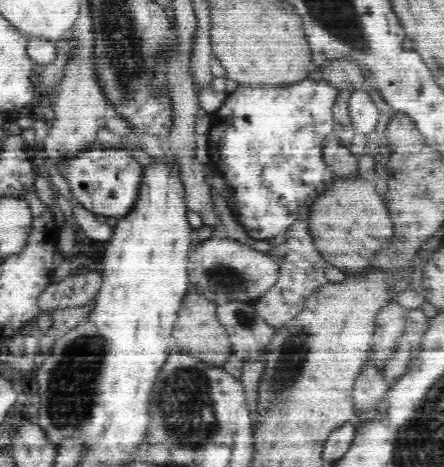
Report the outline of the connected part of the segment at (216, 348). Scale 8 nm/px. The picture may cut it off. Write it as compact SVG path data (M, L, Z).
M201 292L187 293L178 313L173 336L176 338L178 350L188 353L208 366L223 368L228 358L235 354L229 332L221 323L218 305L208 300Z

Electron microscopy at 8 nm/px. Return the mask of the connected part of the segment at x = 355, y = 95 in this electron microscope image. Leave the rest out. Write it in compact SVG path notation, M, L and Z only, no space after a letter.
M365 86L349 92L349 113L358 133L365 134L375 130L380 112L372 97L365 91Z

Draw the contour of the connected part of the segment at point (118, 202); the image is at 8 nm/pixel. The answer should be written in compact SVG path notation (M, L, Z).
M104 146L90 148L84 154L72 156L68 162L64 162L62 174L70 180L69 186L74 189L74 197L78 198L86 209L95 214L119 219L124 218L123 216L136 206L146 178L146 168L126 150Z

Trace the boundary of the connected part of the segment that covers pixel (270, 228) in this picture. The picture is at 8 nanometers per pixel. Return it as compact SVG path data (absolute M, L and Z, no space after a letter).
M319 76L311 77L292 83L291 85L272 87L270 85L256 85L255 87L247 87L239 85L234 92L228 94L224 104L217 111L211 113L213 120L218 120L216 131L213 136L213 147L210 153L210 163L213 170L220 175L227 183L228 206L236 222L242 227L242 230L250 237L256 240L266 240L276 238L276 236L286 235L286 232L300 219L300 210L304 200L315 198L324 188L324 182L329 177L328 166L324 161L325 140L333 134L333 116L332 116L332 100L337 94L331 83L325 81Z

